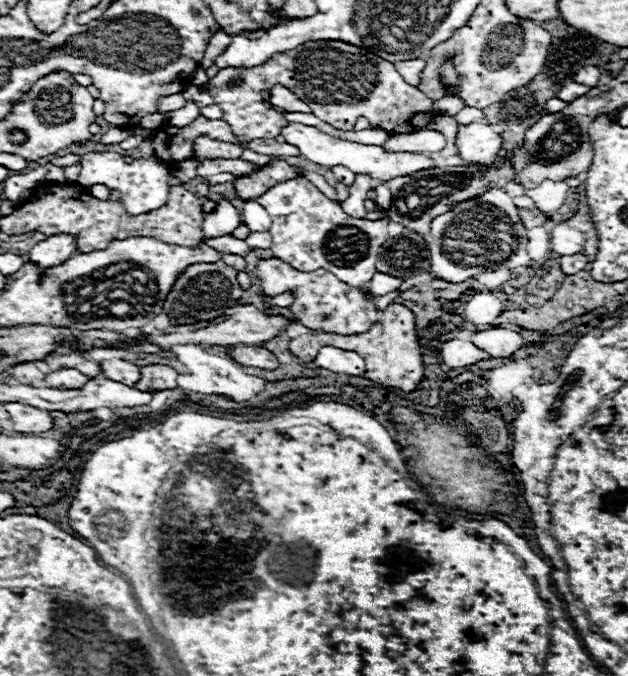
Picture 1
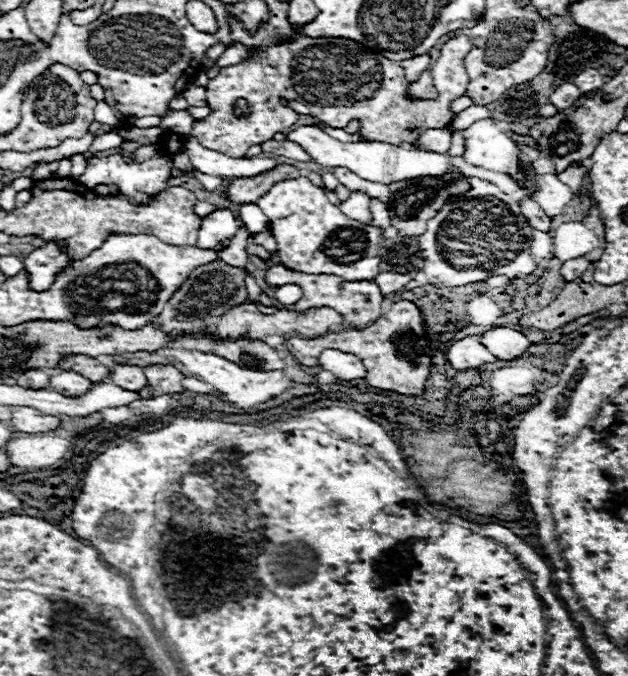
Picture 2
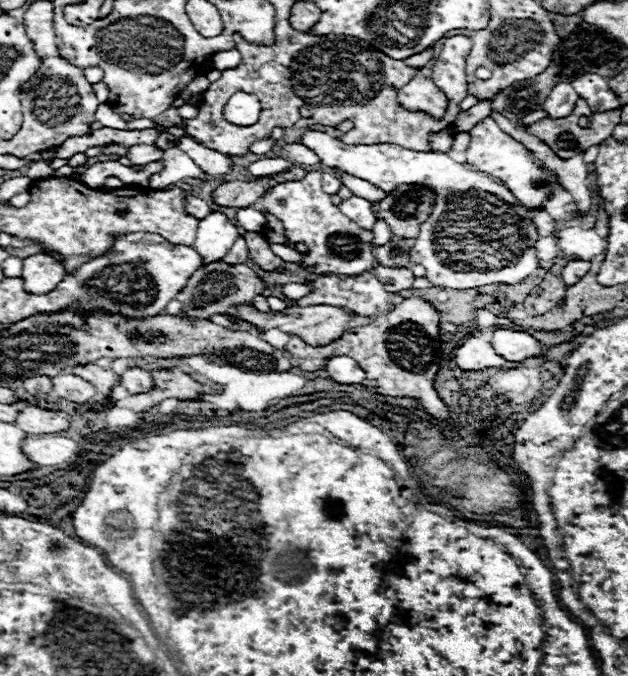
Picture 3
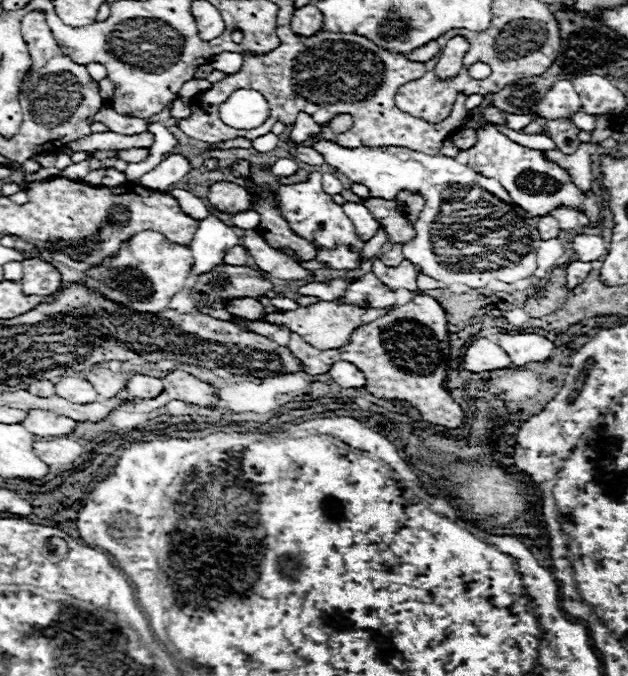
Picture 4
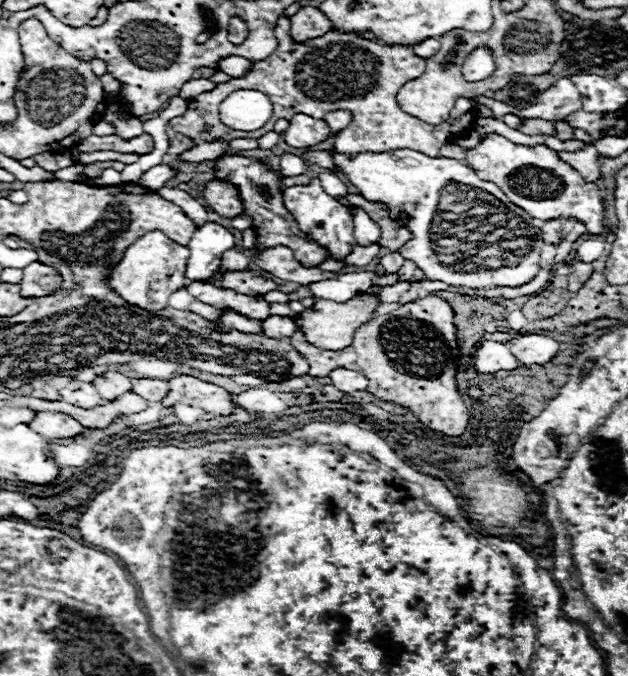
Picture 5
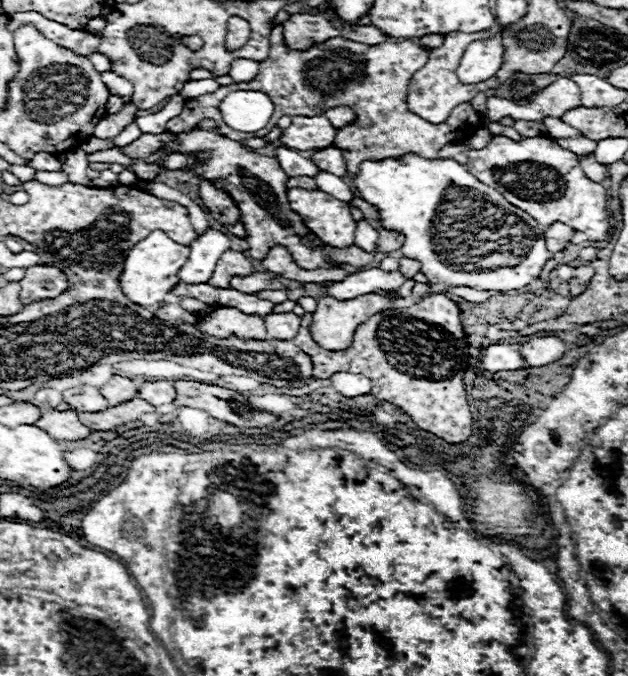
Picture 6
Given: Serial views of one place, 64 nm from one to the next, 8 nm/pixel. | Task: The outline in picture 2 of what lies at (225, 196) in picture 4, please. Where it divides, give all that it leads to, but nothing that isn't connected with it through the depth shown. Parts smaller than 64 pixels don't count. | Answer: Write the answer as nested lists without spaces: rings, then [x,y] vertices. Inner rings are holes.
[[[278,164],[274,170],[268,170],[264,174],[252,176],[252,178],[234,178],[234,182],[228,188],[228,198],[234,204],[248,204],[256,202],[260,196],[264,196],[274,184],[282,180],[294,180],[300,176],[300,170],[290,164]]]

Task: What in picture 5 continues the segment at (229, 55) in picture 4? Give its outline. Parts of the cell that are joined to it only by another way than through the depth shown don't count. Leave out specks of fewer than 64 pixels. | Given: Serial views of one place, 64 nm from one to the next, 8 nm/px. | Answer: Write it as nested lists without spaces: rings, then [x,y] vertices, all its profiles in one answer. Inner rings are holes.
[[[228,56],[228,58],[220,60],[218,70],[222,70],[228,76],[242,76],[242,72],[248,70],[248,60],[240,58],[240,56]]]

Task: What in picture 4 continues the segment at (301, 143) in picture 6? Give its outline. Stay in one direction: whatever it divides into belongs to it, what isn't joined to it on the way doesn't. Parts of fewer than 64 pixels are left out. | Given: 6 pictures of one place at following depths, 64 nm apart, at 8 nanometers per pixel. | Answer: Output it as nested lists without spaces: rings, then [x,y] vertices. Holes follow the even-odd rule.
[[[300,112],[298,120],[296,120],[294,128],[292,128],[292,134],[290,134],[294,138],[294,142],[300,144],[300,142],[306,142],[306,140],[310,140],[310,138],[314,138],[318,134],[320,134],[320,126],[312,120],[312,116],[306,114],[306,112]]]

